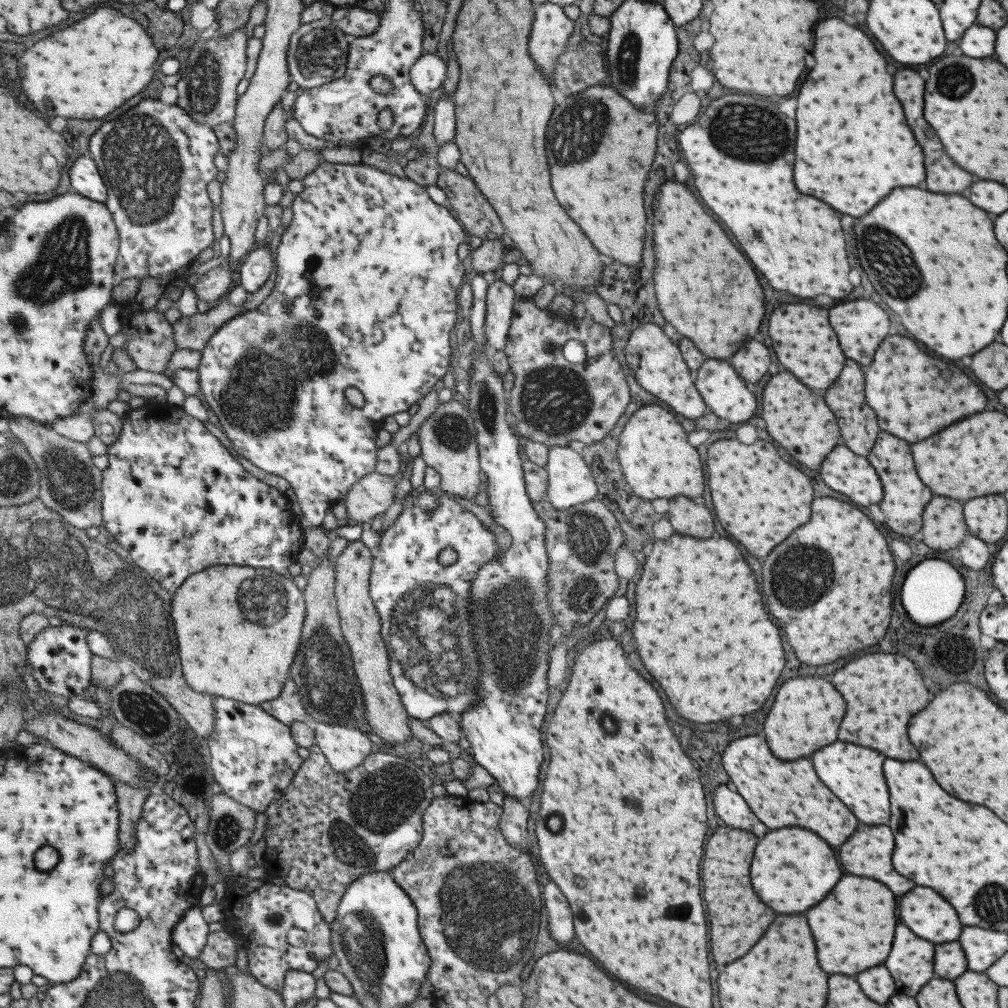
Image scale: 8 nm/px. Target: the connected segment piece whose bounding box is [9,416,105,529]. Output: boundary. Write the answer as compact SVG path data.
M9 417L9 423L11 423L11 433L25 442L40 468L41 493L39 493L39 498L45 500L45 504L48 504L49 508L57 509L57 512L60 512L68 523L77 528L85 529L99 526L99 524L103 525L102 502L104 493L102 492L102 484L104 483L105 472L94 463L94 456L89 452L85 443L69 440L52 430L50 425L41 424L37 420L26 417Z

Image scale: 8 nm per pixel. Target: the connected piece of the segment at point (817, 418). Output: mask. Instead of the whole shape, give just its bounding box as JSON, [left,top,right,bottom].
[763,372,841,470]

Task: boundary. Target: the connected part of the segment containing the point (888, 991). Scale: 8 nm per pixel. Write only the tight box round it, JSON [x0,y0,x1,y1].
[857,966,895,1004]

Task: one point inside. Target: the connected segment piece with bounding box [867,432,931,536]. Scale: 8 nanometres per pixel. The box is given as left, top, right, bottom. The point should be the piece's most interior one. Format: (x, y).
(904, 497)

